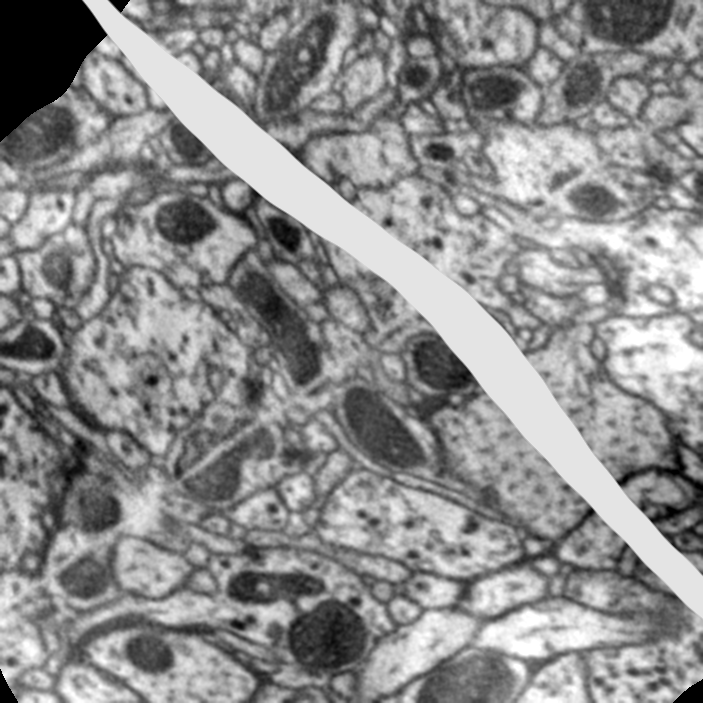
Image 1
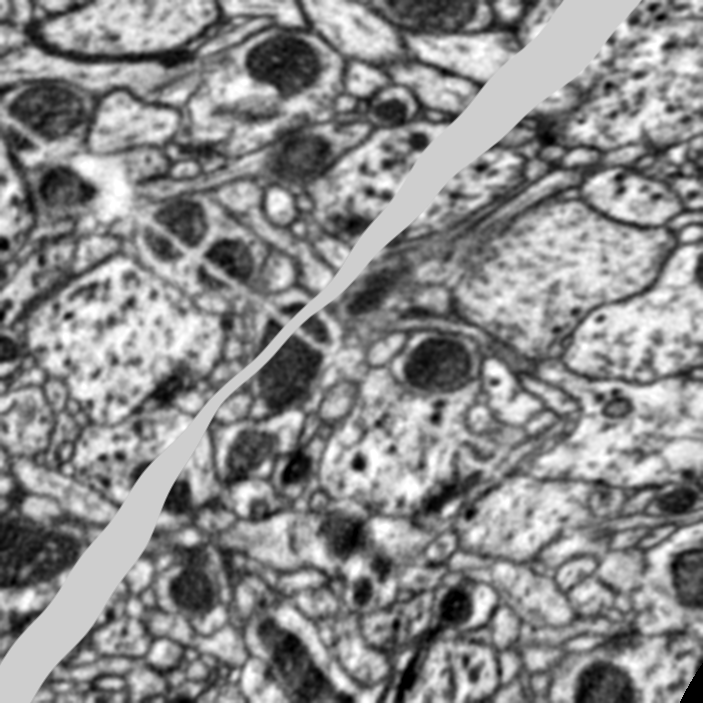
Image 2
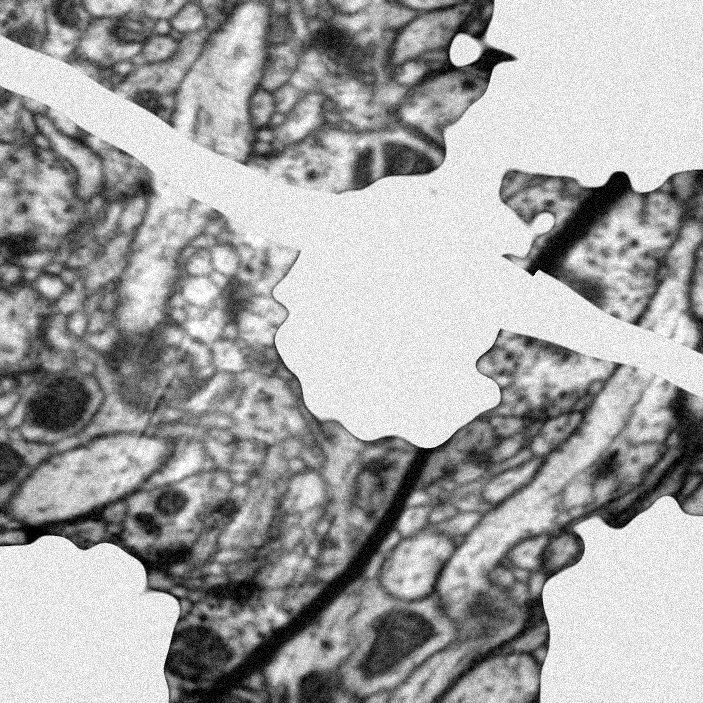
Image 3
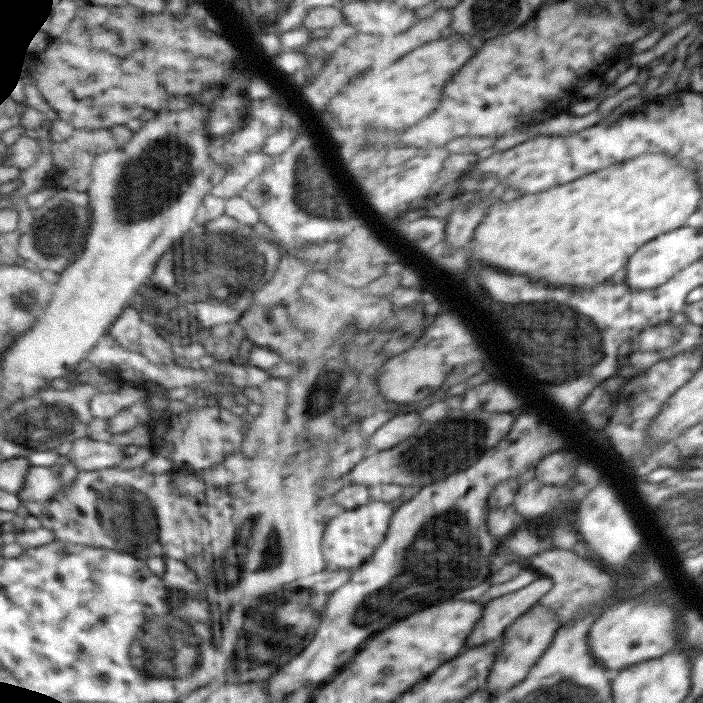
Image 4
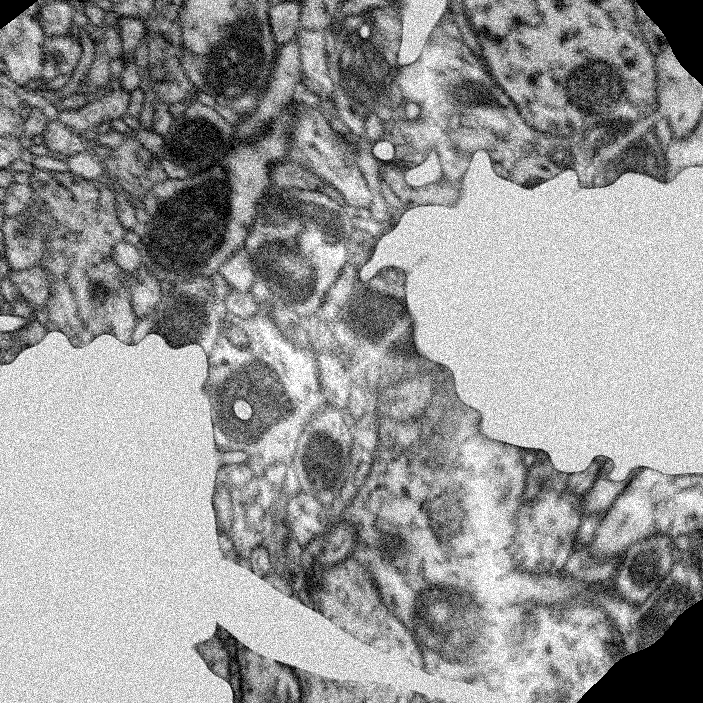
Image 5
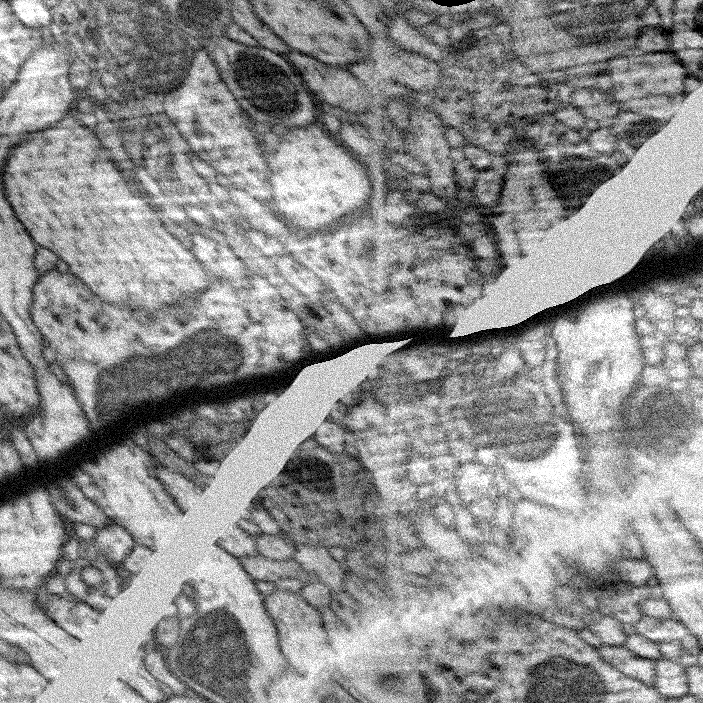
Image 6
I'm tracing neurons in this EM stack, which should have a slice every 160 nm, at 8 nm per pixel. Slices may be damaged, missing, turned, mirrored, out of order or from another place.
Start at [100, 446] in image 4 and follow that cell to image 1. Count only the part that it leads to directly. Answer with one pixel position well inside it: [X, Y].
[28, 346]

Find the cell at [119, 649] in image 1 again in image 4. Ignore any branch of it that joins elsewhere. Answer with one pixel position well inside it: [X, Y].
[392, 661]

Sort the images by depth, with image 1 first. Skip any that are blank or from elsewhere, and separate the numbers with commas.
1, 2, 5, 4, 6, 3

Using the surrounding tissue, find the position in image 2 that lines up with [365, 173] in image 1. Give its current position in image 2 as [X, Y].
[337, 524]

